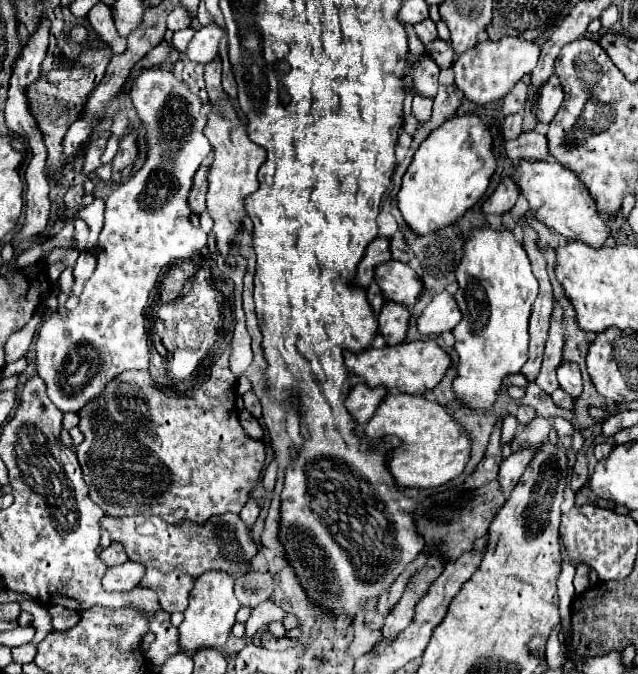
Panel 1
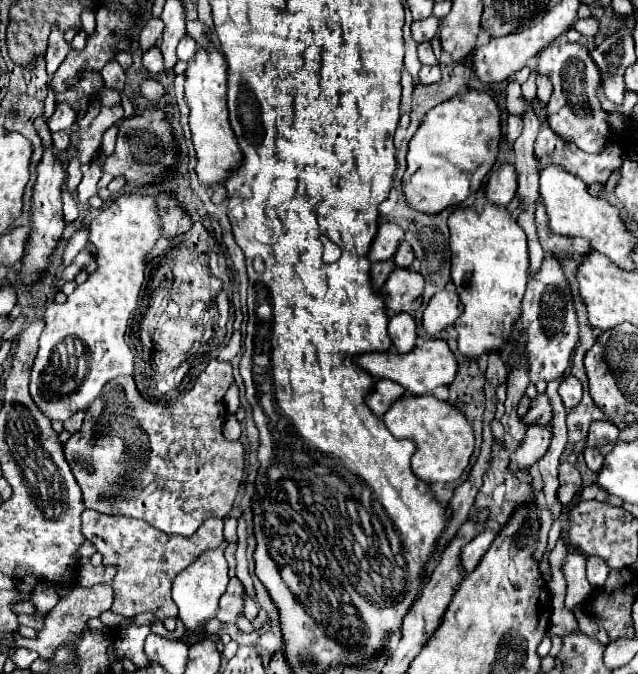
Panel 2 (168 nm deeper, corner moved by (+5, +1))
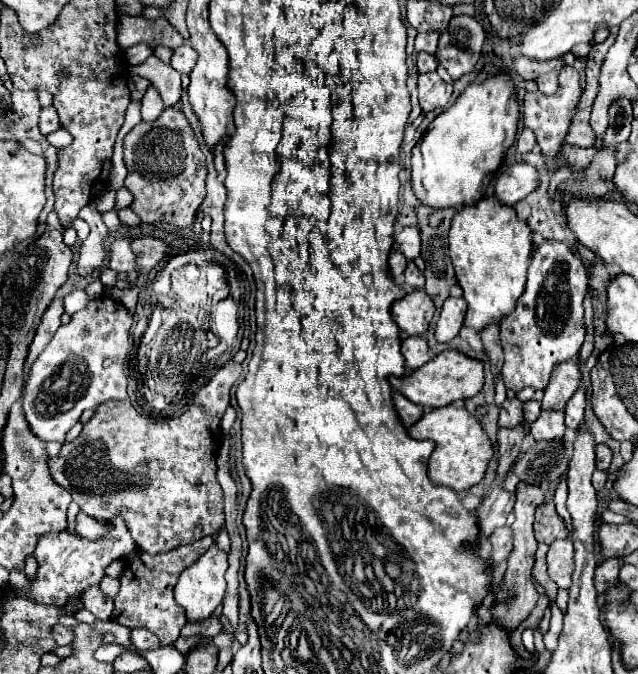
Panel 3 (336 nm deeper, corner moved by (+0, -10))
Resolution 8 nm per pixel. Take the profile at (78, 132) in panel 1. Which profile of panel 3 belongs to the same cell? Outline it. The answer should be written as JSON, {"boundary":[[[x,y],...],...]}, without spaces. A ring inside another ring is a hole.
{"boundary":[[[43,107],[39,129],[41,129],[41,133],[43,133],[43,135],[49,135],[49,133],[53,133],[53,131],[59,131],[59,129],[61,129],[59,115],[57,115],[55,107]]]}

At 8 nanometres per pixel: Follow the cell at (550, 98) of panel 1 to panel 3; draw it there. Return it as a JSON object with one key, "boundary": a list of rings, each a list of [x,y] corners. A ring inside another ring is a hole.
{"boundary":[[[557,73],[541,75],[541,77],[537,79],[537,87],[539,87],[539,91],[541,91],[543,95],[553,95],[553,93],[557,91],[557,85],[559,85],[559,81],[557,81]]]}

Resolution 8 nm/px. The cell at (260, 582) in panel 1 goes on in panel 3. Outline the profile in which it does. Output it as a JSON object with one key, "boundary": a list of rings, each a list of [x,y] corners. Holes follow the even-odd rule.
{"boundary":[[[213,617],[213,619],[205,619],[203,623],[195,623],[195,625],[187,623],[187,625],[183,627],[181,635],[183,635],[183,637],[193,637],[193,635],[199,635],[199,637],[215,637],[215,635],[219,635],[221,631],[223,631],[221,621],[219,621],[217,617]]]}

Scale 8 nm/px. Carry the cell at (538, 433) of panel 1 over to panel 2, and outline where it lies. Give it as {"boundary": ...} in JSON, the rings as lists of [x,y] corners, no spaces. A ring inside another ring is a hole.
{"boundary":[[[538,394],[532,400],[530,410],[526,412],[526,416],[522,418],[524,424],[546,424],[552,420],[552,406],[550,406],[550,398],[546,394]]]}

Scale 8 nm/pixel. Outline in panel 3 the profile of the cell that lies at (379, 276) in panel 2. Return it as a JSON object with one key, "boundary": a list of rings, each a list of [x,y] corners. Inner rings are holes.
{"boundary":[[[399,253],[389,255],[389,275],[391,275],[393,279],[399,277],[399,275],[403,275],[405,265],[407,265],[407,259],[403,259],[403,255],[399,255]]]}

